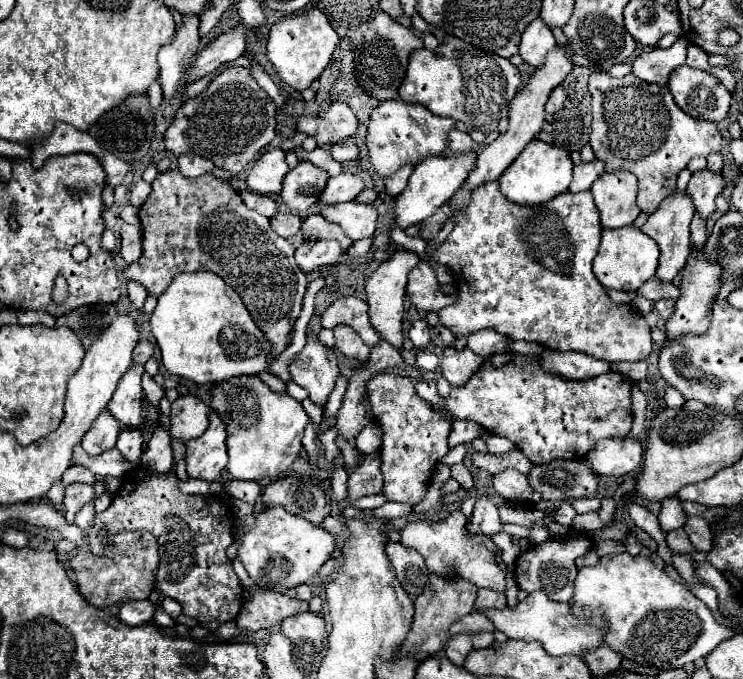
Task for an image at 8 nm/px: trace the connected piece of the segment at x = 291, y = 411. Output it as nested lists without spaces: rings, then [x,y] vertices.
[[[242,375],[222,381],[210,387],[212,411],[228,423],[228,465],[226,473],[232,479],[260,481],[264,477],[280,477],[294,459],[298,457],[302,445],[302,433],[310,417],[302,409],[300,401],[290,395],[278,395],[270,391],[256,375]]]

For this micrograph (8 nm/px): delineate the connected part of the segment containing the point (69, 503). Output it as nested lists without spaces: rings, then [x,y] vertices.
[[[72,483],[72,485],[66,487],[66,497],[64,497],[64,515],[66,515],[68,523],[74,523],[76,513],[78,513],[84,505],[92,503],[94,507],[99,507],[95,511],[100,513],[109,507],[111,501],[112,495],[110,495],[108,491],[98,493],[98,491],[94,489],[94,485]]]

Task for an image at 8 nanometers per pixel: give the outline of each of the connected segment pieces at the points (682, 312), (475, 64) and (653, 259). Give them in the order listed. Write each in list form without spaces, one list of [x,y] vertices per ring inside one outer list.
[[[702,251],[690,253],[686,267],[682,271],[682,285],[680,285],[680,297],[676,301],[674,315],[666,321],[666,341],[664,345],[672,343],[674,339],[680,339],[688,333],[702,335],[710,327],[712,319],[712,303],[716,301],[716,295],[720,291],[720,273],[722,269],[716,263],[710,263]]]
[[[446,37],[444,45],[436,53],[428,49],[416,49],[410,55],[406,77],[398,89],[398,95],[406,103],[420,103],[434,115],[462,121],[468,129],[492,133],[498,129],[502,117],[508,117],[512,97],[518,93],[520,73],[504,57],[478,49],[462,39]]]
[[[622,227],[622,229],[604,229],[598,255],[594,257],[592,269],[596,279],[604,289],[620,289],[620,291],[636,291],[642,287],[650,277],[654,277],[654,271],[658,267],[658,245],[644,235],[642,231],[634,227]]]

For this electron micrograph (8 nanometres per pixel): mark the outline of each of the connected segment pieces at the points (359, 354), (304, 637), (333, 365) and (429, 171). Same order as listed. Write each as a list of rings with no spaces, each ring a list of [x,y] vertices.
[[[336,325],[334,327],[334,337],[336,337],[336,347],[338,351],[349,358],[363,361],[369,357],[370,348],[352,331],[348,325]]]
[[[306,611],[294,617],[288,617],[280,623],[282,635],[286,635],[296,649],[310,643],[314,647],[322,647],[326,639],[326,623],[322,617]]]
[[[310,337],[306,347],[294,355],[288,369],[292,373],[292,381],[308,391],[308,399],[314,405],[324,407],[338,379],[336,353],[324,347],[318,337]]]
[[[476,153],[424,159],[420,165],[414,167],[406,189],[394,197],[394,223],[400,229],[406,229],[410,225],[428,219],[438,207],[442,207],[454,195],[454,191],[464,183],[464,179],[474,169],[474,165],[476,165]]]

